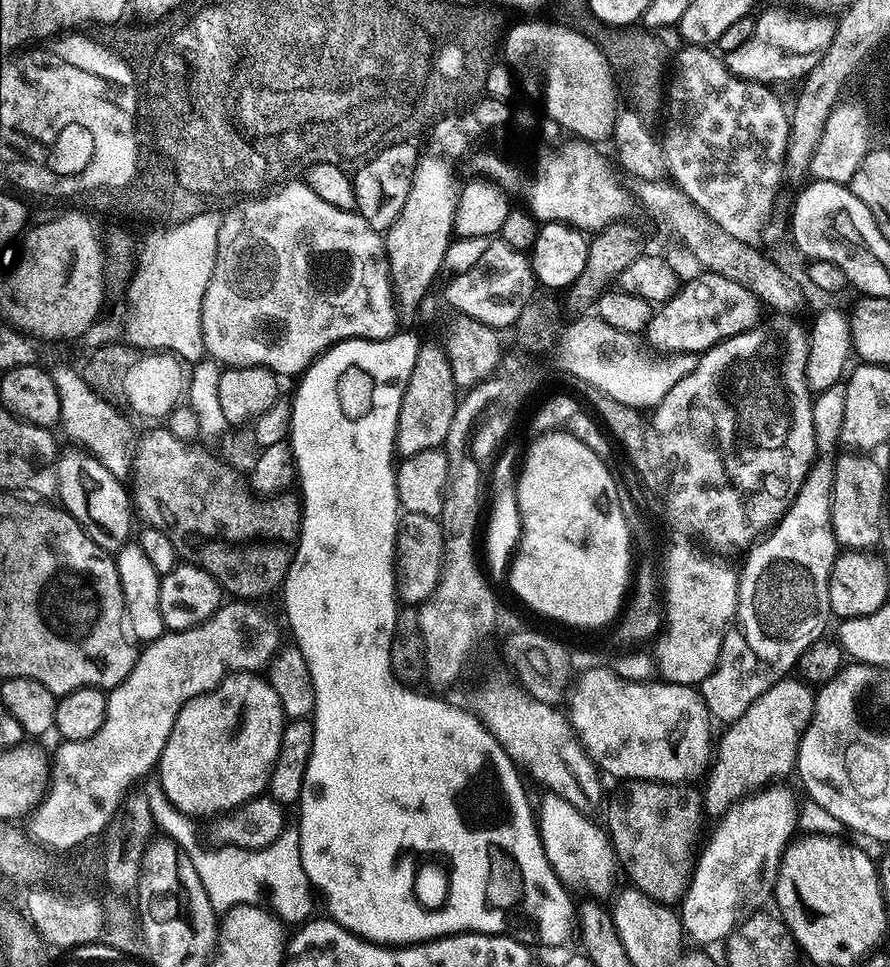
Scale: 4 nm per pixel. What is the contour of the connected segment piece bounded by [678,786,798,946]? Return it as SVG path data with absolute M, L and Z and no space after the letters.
M769 786L759 792L753 793L749 797L745 797L738 804L734 805L729 812L725 812L724 815L719 819L716 830L713 832L712 837L708 840L708 845L704 849L699 849L698 855L694 860L694 867L692 869L692 875L688 881L688 890L684 893L682 899L678 904L678 915L680 917L680 924L683 928L683 935L688 940L692 939L696 946L704 946L700 944L716 944L719 942L727 941L728 935L738 927L742 921L748 916L751 916L754 912L759 912L765 907L764 903L771 901L774 896L774 889L776 887L776 875L780 869L780 858L784 854L785 848L788 847L790 841L793 839L794 834L792 830L797 829L797 803L793 800L790 793L786 789L780 788L784 786Z

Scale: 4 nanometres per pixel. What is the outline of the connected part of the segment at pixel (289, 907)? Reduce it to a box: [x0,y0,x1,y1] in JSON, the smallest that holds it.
[144,782,316,926]

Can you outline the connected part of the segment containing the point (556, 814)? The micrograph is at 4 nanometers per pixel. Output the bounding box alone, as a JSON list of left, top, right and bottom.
[536,789,616,892]

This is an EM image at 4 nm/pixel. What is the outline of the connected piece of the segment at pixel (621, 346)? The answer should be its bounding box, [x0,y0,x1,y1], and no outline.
[554,316,699,410]

